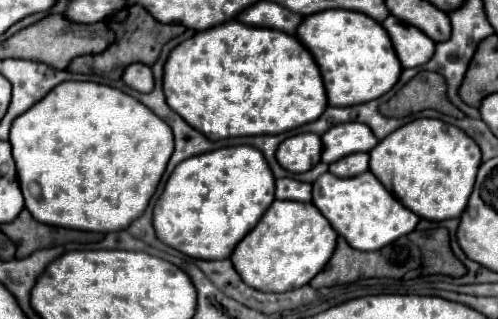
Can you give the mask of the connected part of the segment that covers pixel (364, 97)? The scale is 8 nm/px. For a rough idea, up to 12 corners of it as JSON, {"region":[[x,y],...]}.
{"region":[[362,13],[304,17],[298,39],[330,105],[388,93],[400,79],[390,37]]}

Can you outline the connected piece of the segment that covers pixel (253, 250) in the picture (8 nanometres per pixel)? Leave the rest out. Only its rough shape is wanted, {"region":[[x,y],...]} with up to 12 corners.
{"region":[[274,201],[230,261],[258,291],[310,283],[338,233],[312,203]]}

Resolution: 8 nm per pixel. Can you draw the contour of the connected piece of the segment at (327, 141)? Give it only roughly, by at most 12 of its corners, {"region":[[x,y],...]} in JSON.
{"region":[[356,121],[334,125],[322,139],[328,165],[378,143],[370,127]]}

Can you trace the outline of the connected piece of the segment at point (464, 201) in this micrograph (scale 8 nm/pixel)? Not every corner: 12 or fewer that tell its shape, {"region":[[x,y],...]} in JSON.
{"region":[[440,119],[370,151],[370,171],[412,213],[460,217],[482,151]]}

